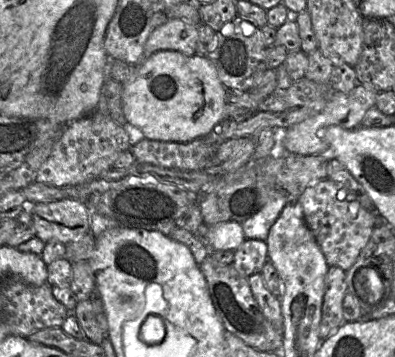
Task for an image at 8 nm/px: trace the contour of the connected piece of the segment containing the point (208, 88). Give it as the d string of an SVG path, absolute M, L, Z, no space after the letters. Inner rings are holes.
M170 50L158 51L141 64L135 65L135 72L129 81L123 84L122 109L126 121L138 128L149 140L187 143L205 138L223 121L226 105L226 89L219 79L215 65L206 56L186 56Z

